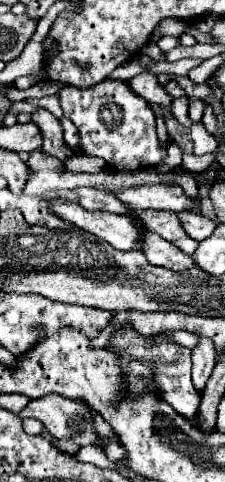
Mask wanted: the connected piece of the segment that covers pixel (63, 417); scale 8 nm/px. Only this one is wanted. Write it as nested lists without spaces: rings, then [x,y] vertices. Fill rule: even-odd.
[[[51,394],[51,396],[31,400],[19,416],[21,418],[37,418],[37,420],[41,420],[45,430],[53,436],[53,440],[71,440],[79,448],[95,444],[95,442],[103,442],[103,448],[105,448],[105,454],[107,454],[109,460],[117,462],[117,460],[125,458],[125,450],[123,450],[123,446],[119,446],[119,442],[115,442],[113,438],[103,438],[95,430],[91,408],[83,400],[73,400],[73,398],[65,398],[65,396],[59,396],[59,394]]]

